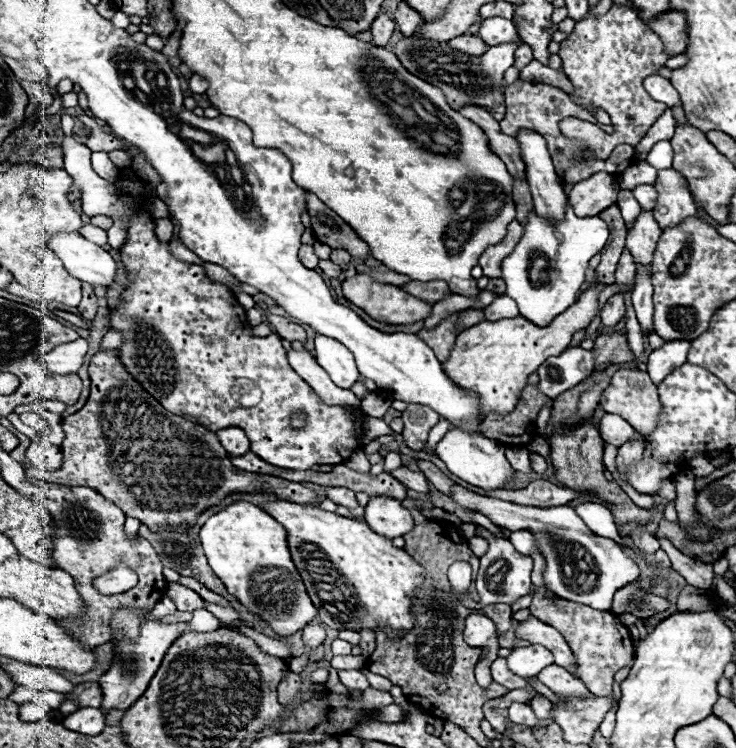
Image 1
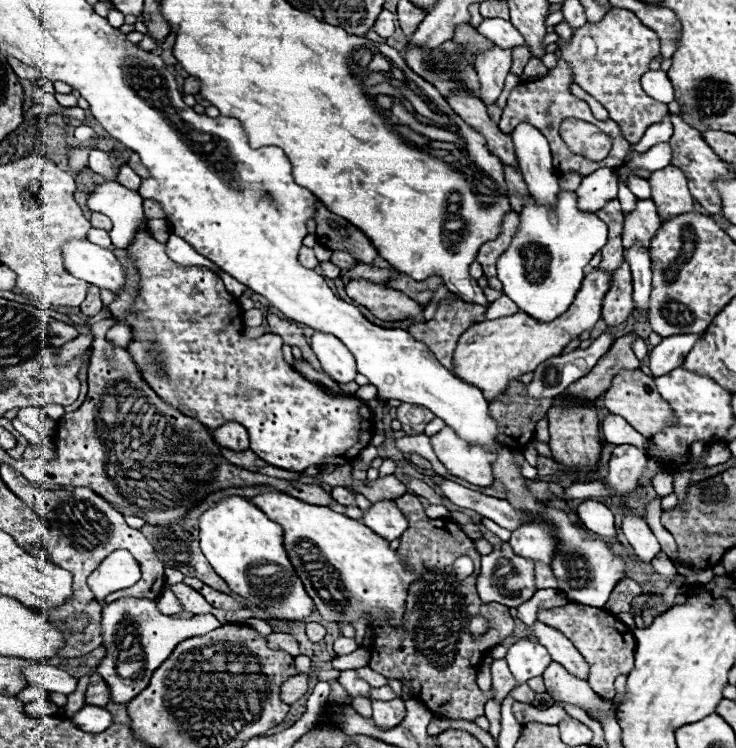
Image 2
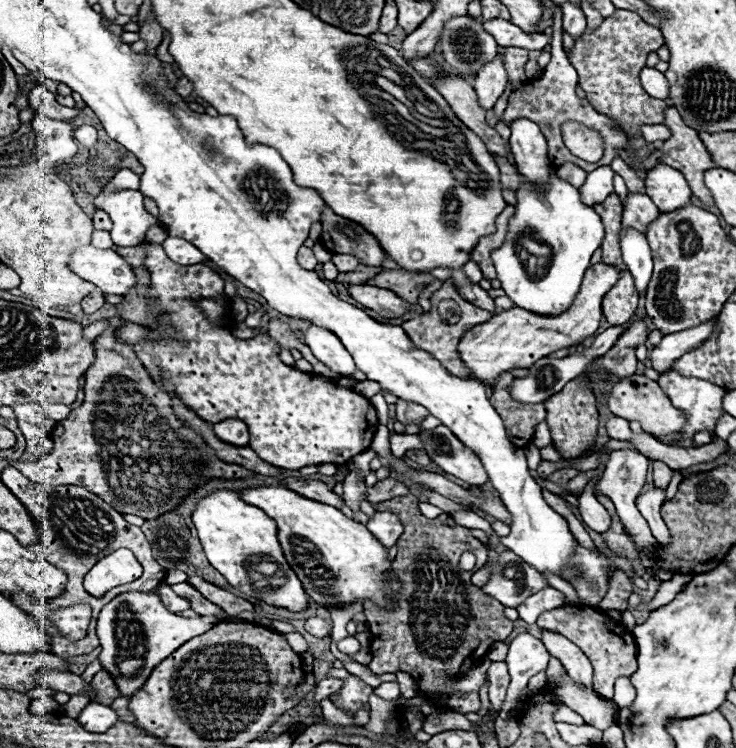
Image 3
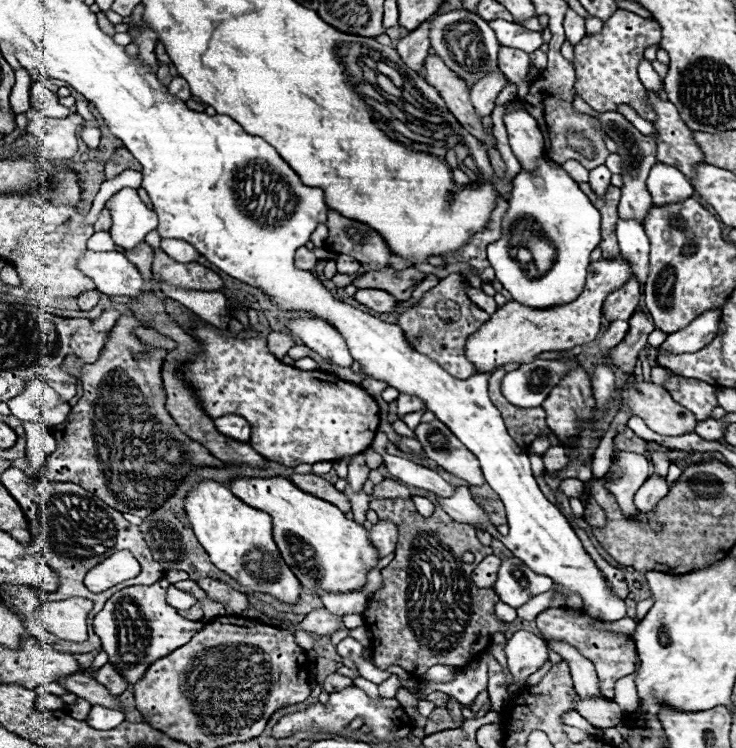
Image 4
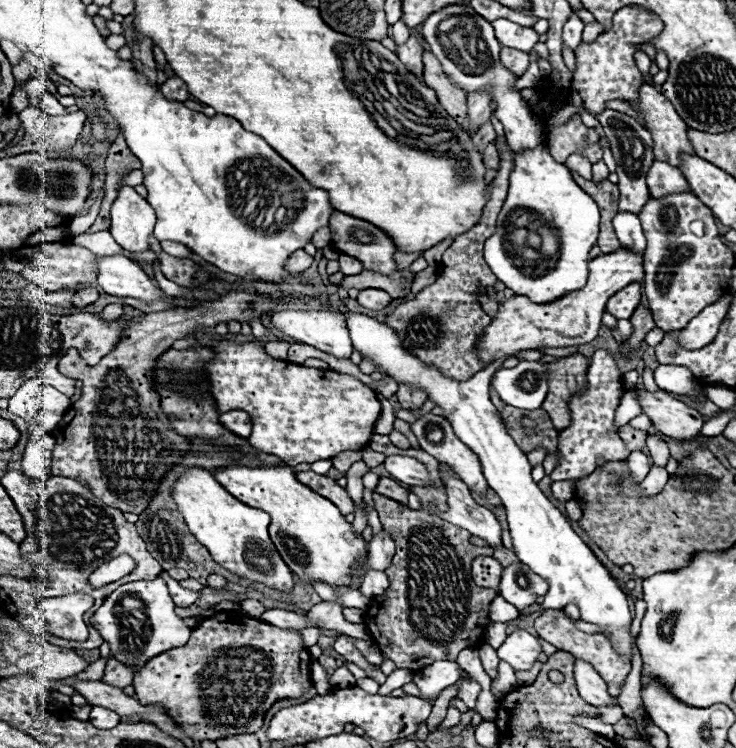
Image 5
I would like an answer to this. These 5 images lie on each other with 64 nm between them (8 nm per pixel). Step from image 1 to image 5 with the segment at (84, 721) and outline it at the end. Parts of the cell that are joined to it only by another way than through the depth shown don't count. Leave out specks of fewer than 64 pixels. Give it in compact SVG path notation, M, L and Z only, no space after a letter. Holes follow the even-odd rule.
M92 706L92 712L90 712L90 722L96 726L96 728L114 728L116 724L120 724L120 714L108 710L108 708L102 708L102 706Z

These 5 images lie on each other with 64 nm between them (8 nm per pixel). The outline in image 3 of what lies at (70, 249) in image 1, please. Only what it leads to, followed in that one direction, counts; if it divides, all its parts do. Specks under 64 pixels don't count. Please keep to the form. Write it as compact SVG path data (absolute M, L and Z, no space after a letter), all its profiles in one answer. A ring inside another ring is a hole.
M92 244L80 246L72 252L68 266L82 280L92 282L106 294L124 296L134 288L134 272L114 250L100 250Z

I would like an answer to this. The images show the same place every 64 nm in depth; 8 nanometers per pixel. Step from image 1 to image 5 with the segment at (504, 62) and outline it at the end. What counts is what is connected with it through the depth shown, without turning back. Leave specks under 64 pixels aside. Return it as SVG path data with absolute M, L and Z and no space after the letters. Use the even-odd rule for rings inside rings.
M488 92L468 94L468 122L470 126L480 126L492 116L492 98Z

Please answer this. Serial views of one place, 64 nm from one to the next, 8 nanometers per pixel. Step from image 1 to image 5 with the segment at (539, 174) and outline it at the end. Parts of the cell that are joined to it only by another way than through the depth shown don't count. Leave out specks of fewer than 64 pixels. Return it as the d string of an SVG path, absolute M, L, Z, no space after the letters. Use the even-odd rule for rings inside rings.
M450 4L442 10L430 14L422 24L422 34L428 42L430 52L440 60L444 72L466 92L476 92L490 84L492 100L496 102L496 116L504 124L506 142L514 152L536 148L544 142L540 118L530 110L528 102L520 92L512 90L512 84L518 80L500 64L500 42L494 36L494 28L482 16L478 16L472 6Z

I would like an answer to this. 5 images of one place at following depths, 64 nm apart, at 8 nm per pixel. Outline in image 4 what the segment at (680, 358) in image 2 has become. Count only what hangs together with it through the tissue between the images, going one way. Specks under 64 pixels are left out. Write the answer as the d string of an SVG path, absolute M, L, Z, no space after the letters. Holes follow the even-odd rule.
M710 310L702 316L698 316L684 330L670 334L662 342L660 350L672 354L672 352L696 352L696 350L704 348L716 336L718 320L720 320L720 310Z

